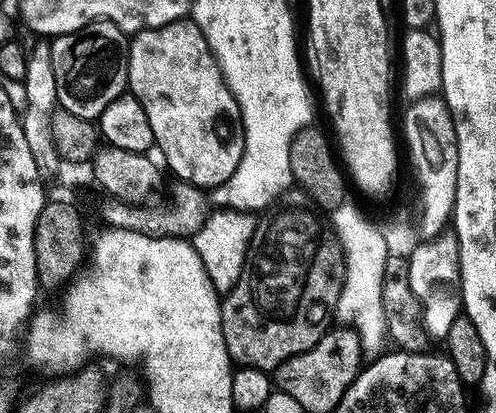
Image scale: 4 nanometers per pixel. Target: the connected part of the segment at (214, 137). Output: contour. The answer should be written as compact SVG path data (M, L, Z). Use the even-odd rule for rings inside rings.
M191 19L171 21L162 27L141 29L139 33L131 38L128 47L128 89L132 96L138 99L138 103L142 103L142 111L146 111L146 119L150 119L150 131L154 131L155 148L157 150L160 148L160 153L164 156L165 163L178 176L176 178L181 182L196 186L201 191L211 191L217 185L226 183L226 179L230 179L230 175L234 175L234 171L244 154L244 124L242 123L242 115L240 114L238 103L230 91L230 87L224 82L224 76L218 67L216 56L213 55L206 43L206 35L202 35L202 31L196 26L195 21Z

